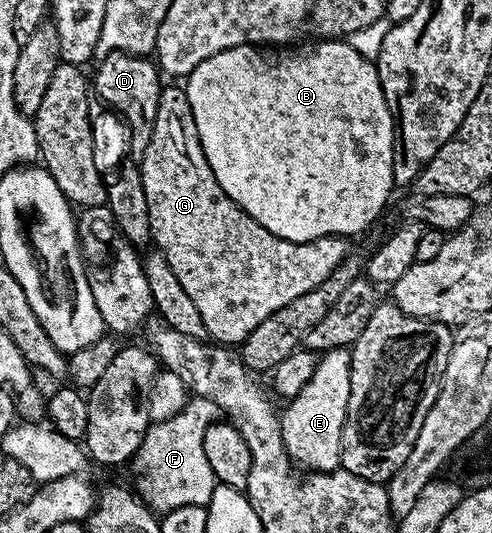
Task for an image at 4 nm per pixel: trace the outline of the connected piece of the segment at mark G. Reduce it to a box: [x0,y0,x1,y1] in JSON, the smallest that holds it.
[138,108,350,347]

